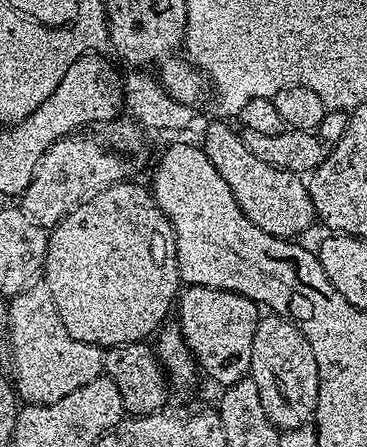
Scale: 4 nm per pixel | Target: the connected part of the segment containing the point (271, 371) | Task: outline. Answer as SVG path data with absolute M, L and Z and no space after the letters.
M264 315L256 322L254 347L252 348L252 367L250 379L258 389L258 399L262 401L262 411L266 413L272 425L281 431L296 431L301 427L304 417L310 410L304 406L304 393L312 389L313 378L295 377L292 373L280 369L283 365L300 365L304 361L303 347L305 338L292 332L293 322L282 317Z

